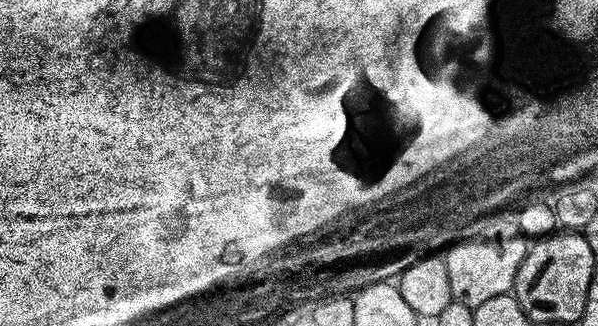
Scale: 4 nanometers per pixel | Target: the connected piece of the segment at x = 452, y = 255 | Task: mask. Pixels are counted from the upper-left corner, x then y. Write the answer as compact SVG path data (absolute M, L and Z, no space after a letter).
M511 231L507 237L482 237L479 241L459 240L445 250L444 260L448 267L448 287L452 287L454 300L468 306L476 306L495 295L504 295L514 288L514 280L520 271L520 263L524 263L528 248L527 238L517 231Z

